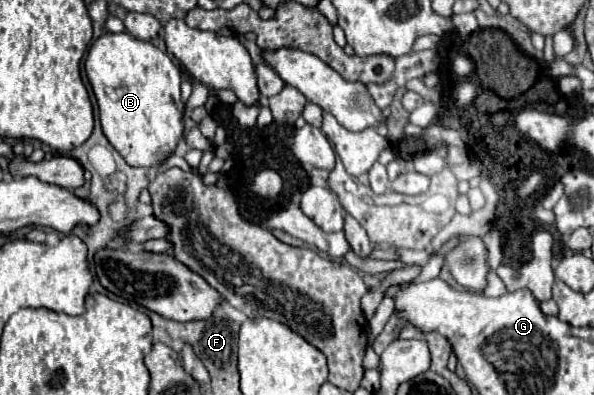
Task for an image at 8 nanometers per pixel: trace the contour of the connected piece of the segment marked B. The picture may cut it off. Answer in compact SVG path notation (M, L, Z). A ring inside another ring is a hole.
M103 33L87 51L85 73L97 99L103 133L131 167L155 167L173 155L183 137L183 103L179 95L181 73L167 53L129 33Z

